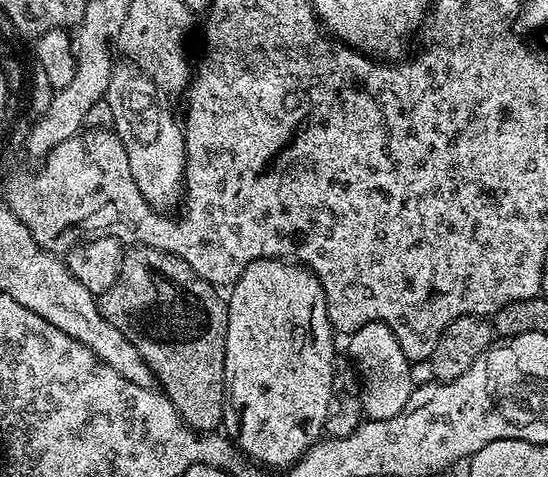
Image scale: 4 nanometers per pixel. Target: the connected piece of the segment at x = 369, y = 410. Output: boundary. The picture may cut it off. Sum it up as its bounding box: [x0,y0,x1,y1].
[348,320,414,420]

